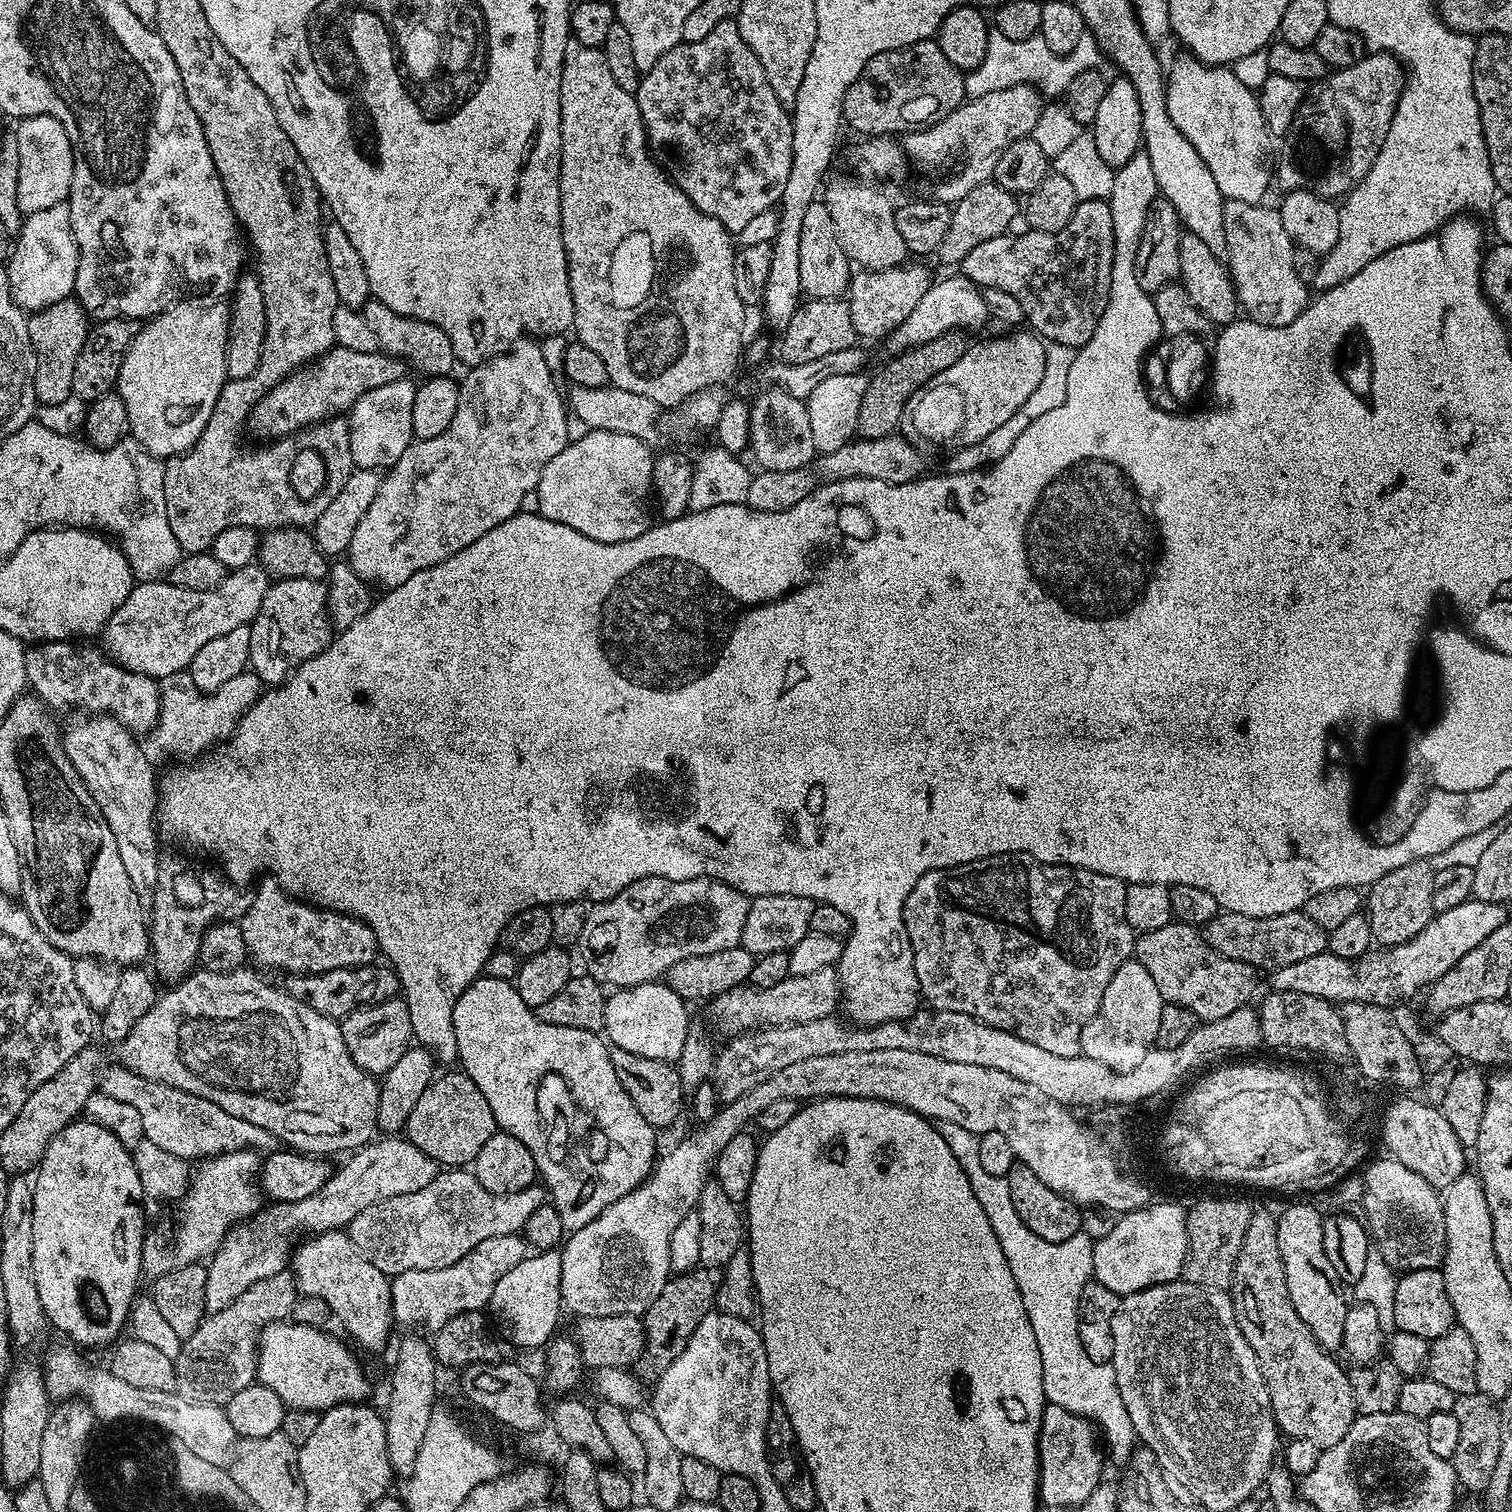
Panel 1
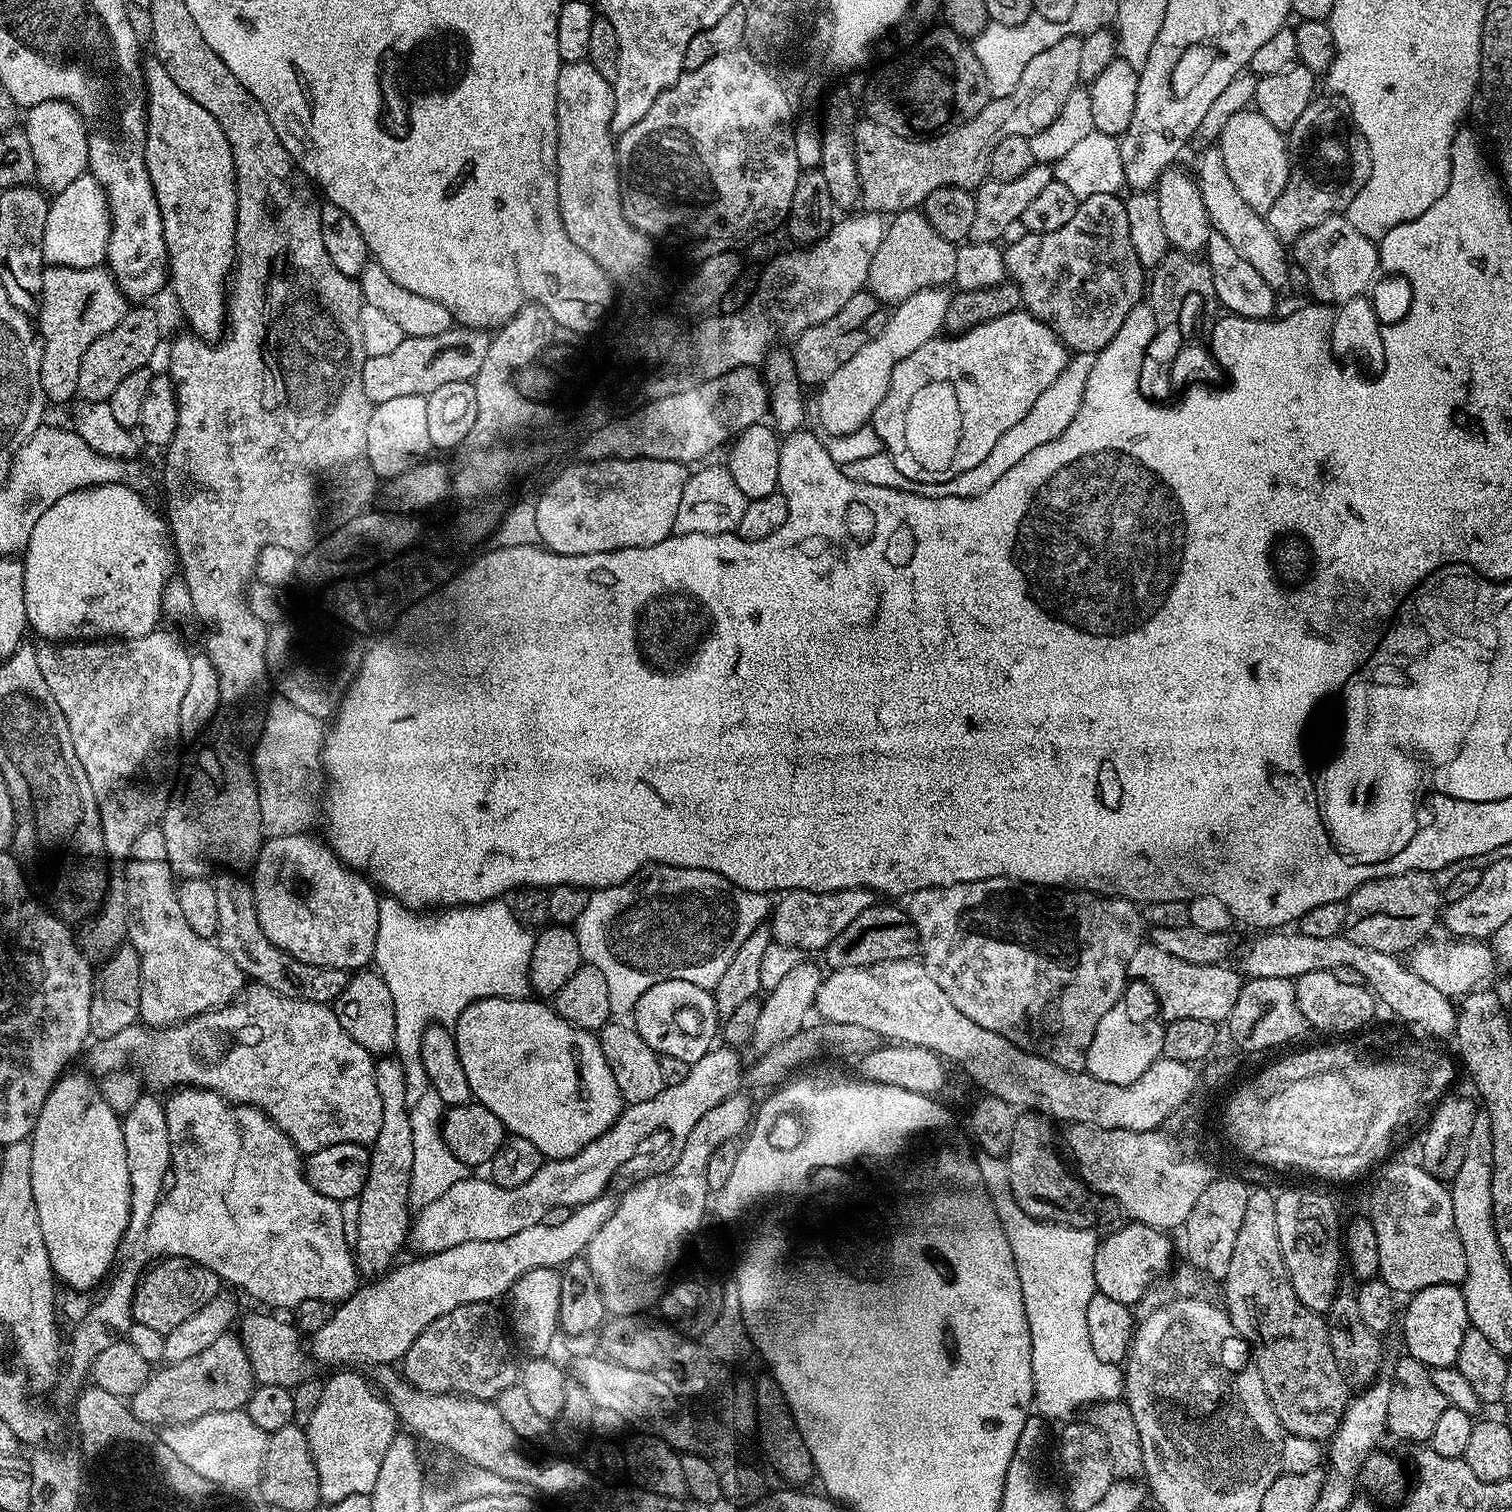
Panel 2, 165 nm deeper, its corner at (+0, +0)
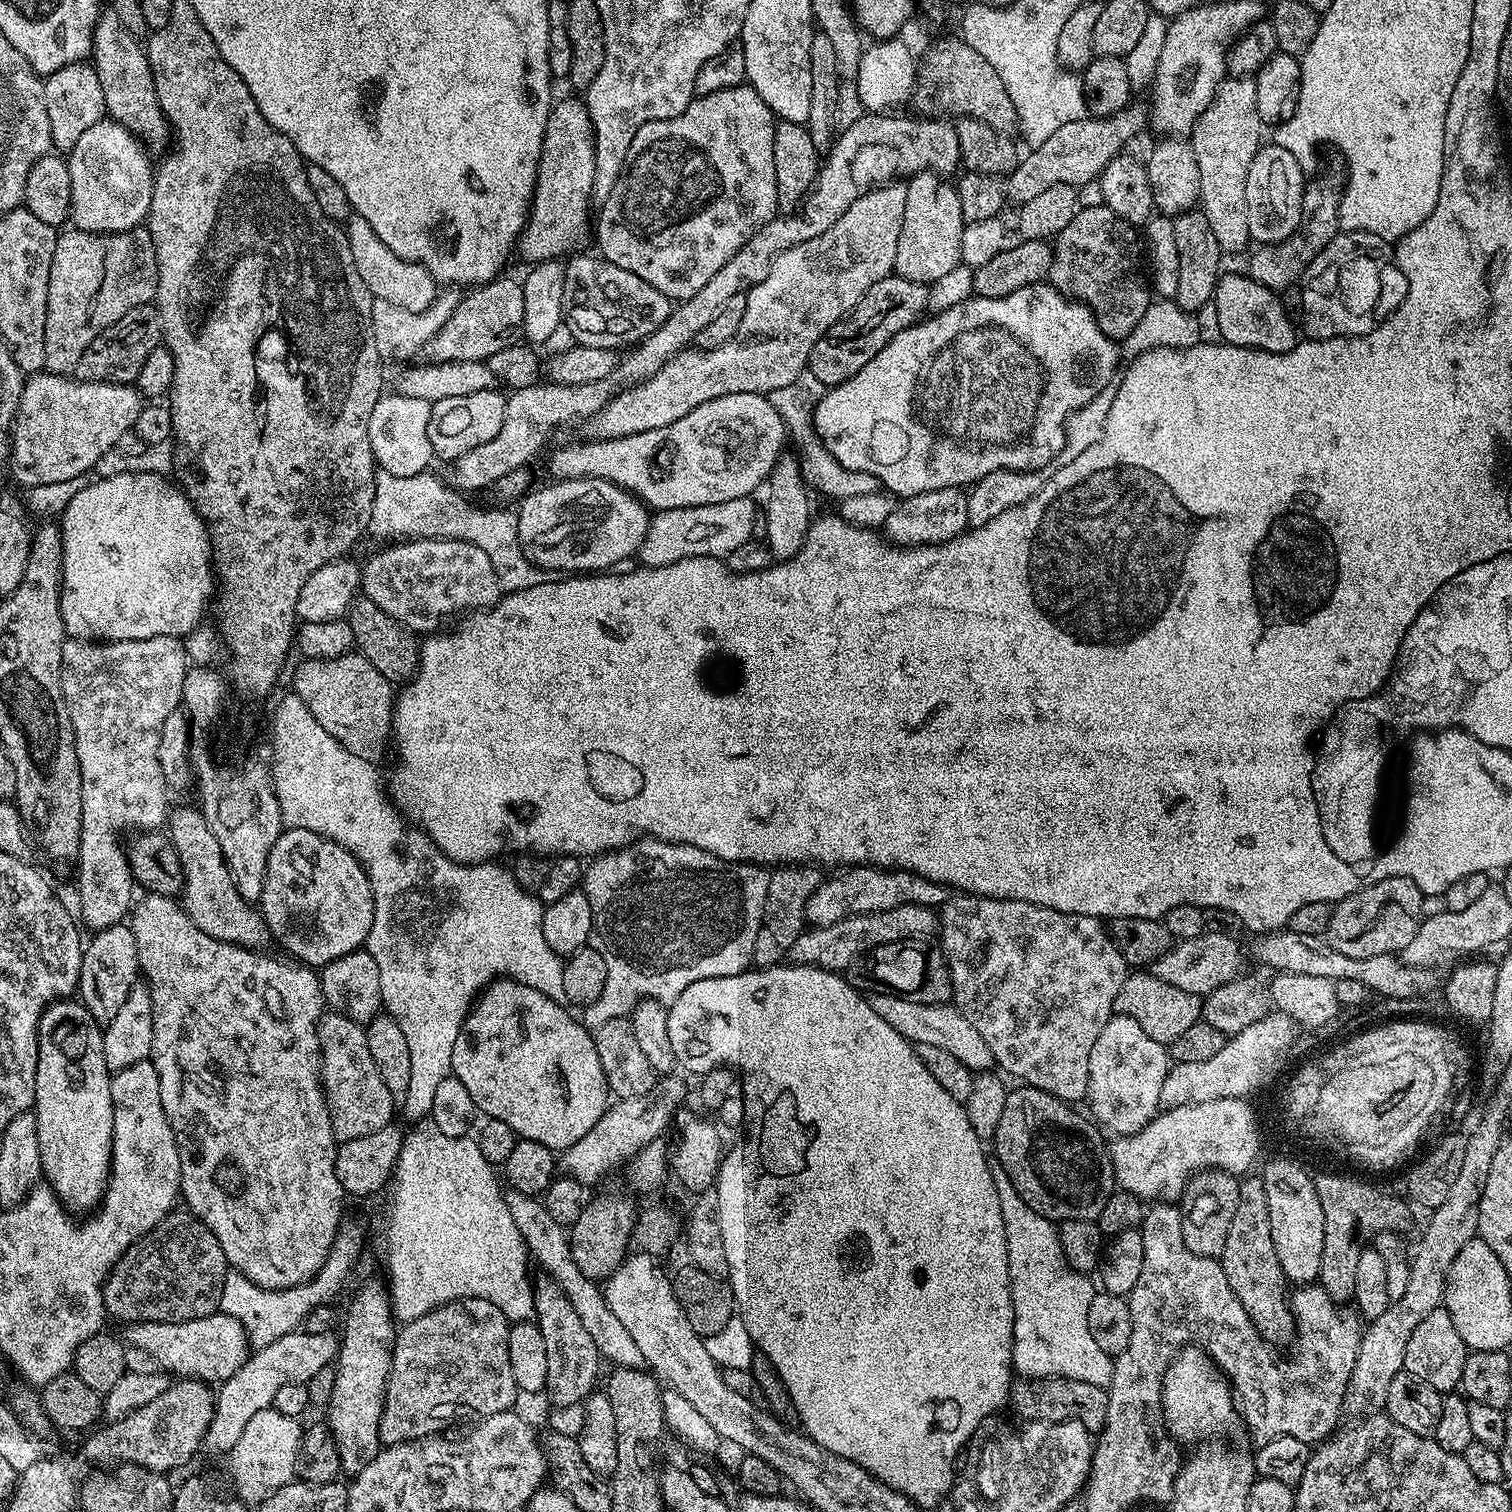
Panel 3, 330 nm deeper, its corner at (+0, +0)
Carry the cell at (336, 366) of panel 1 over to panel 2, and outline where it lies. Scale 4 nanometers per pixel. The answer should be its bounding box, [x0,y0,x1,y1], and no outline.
[356,326,490,406]

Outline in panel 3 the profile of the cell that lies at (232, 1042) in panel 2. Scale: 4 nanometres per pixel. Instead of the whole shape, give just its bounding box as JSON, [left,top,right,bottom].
[318,1011,394,1141]

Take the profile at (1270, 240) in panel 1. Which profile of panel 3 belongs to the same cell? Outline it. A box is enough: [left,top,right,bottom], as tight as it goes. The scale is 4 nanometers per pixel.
[1190,76,1262,254]

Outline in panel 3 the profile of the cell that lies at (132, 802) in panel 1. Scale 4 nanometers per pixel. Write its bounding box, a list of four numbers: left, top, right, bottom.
[130,894,346,1288]

